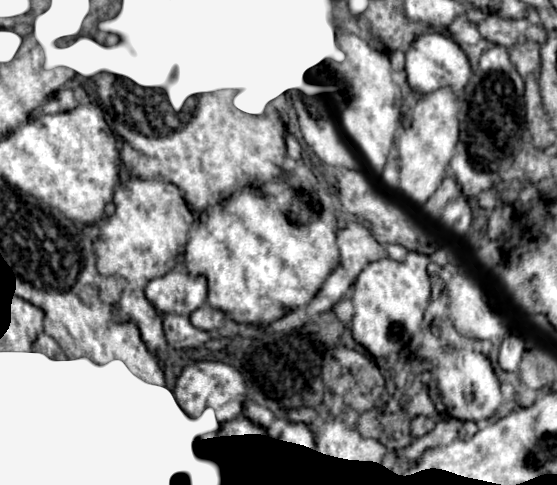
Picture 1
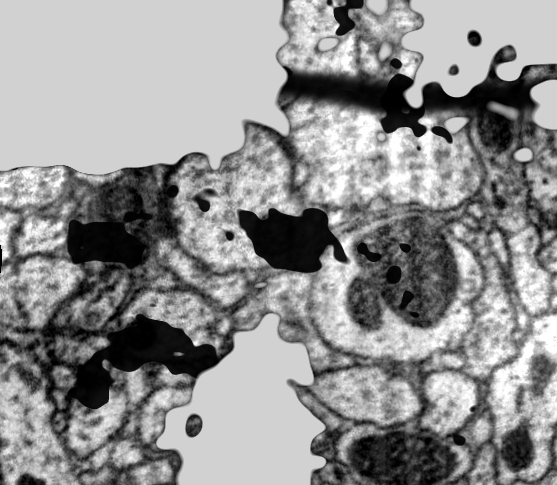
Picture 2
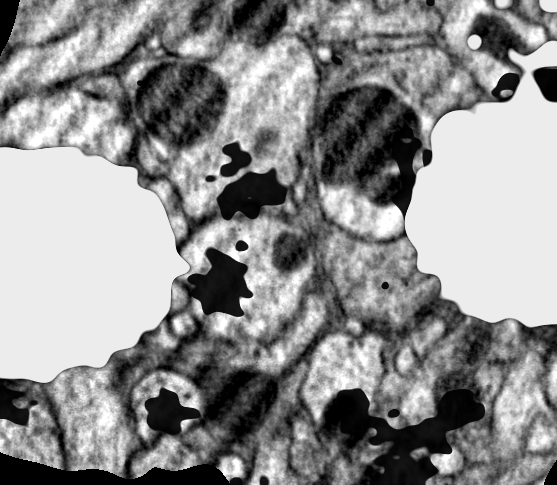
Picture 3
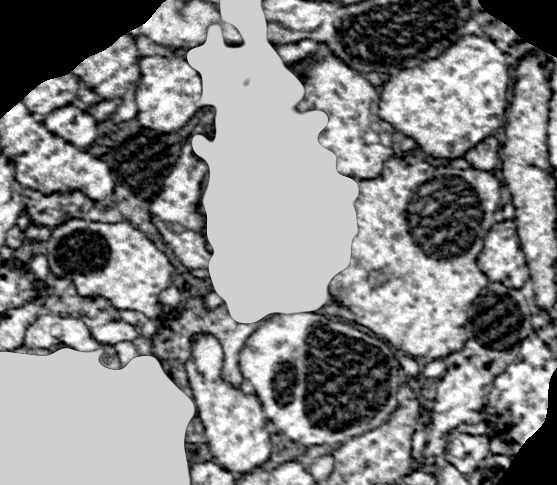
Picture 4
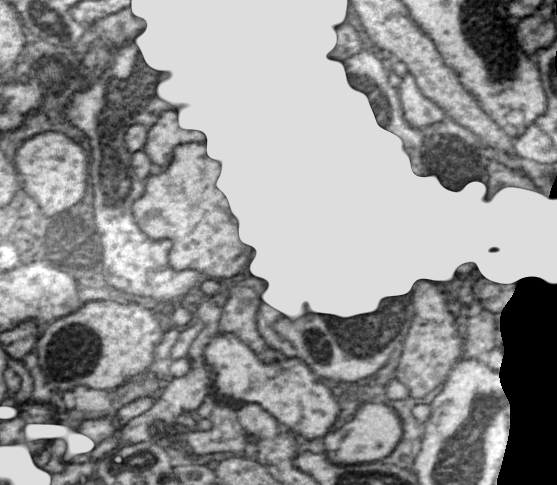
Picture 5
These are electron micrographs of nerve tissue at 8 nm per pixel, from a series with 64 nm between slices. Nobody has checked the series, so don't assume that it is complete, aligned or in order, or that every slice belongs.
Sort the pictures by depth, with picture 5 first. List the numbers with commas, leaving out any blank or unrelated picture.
5, 4, 3, 2, 1

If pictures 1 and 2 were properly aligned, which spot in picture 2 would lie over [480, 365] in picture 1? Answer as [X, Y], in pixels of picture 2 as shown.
[116, 424]

